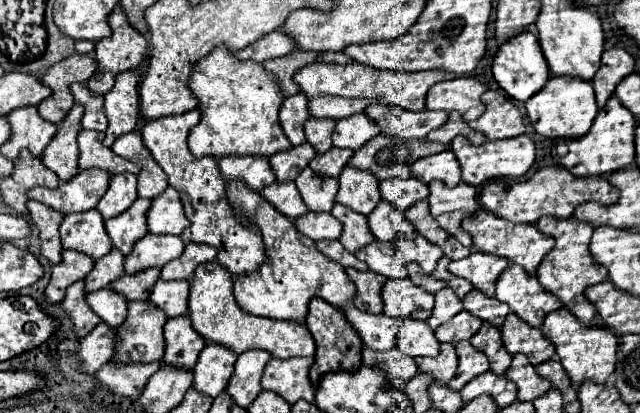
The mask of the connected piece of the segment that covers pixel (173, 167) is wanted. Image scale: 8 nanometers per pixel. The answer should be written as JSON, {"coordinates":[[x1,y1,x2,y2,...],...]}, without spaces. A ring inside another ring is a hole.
{"coordinates":[[194,108,186,114,178,116,164,116,158,120,150,120,142,128,144,146,152,152,154,160,160,164,160,168,168,174,170,186,174,186,180,194,180,200,184,204,186,218,190,220,190,228,184,230,180,238,184,242,198,242,198,244,212,244,218,248,218,262,226,266,226,270,238,278,240,274,250,274,264,262,264,246,260,230,252,224,242,224,230,206,226,198,226,182,220,174,216,158,204,156,196,158,190,154,190,148,186,144,188,130,200,122,200,108]]}

